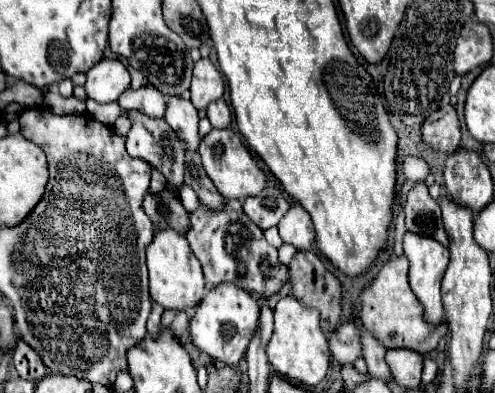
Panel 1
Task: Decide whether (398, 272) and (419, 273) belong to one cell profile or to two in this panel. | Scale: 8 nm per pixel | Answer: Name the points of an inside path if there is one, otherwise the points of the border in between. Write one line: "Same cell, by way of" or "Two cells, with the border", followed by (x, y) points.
Two cells, with the border (404, 255), (409, 261), (408, 281), (410, 287), (424, 310), (423, 320), (430, 327), (438, 328), (444, 319)

